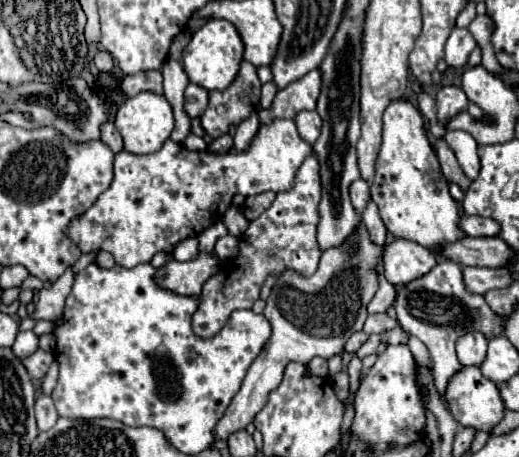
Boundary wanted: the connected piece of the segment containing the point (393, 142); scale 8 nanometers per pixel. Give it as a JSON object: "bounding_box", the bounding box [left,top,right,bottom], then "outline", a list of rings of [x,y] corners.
{"bounding_box":[371,98,467,260],"outline":[[[405,98],[391,102],[385,110],[383,142],[377,158],[377,174],[371,184],[371,198],[379,208],[381,220],[395,238],[419,242],[431,250],[437,260],[443,260],[441,254],[435,254],[437,250],[467,236],[459,228],[459,208],[449,194],[449,184],[423,128],[423,116]]]}

